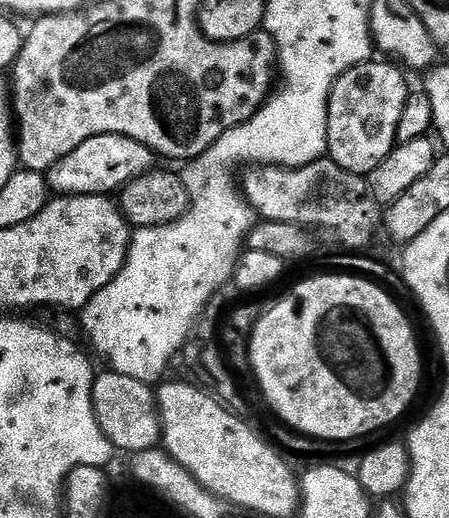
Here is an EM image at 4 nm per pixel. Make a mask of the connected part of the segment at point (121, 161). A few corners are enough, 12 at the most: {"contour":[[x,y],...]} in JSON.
{"contour":[[102,134],[46,171],[59,196],[111,196],[152,171],[139,141]]}

